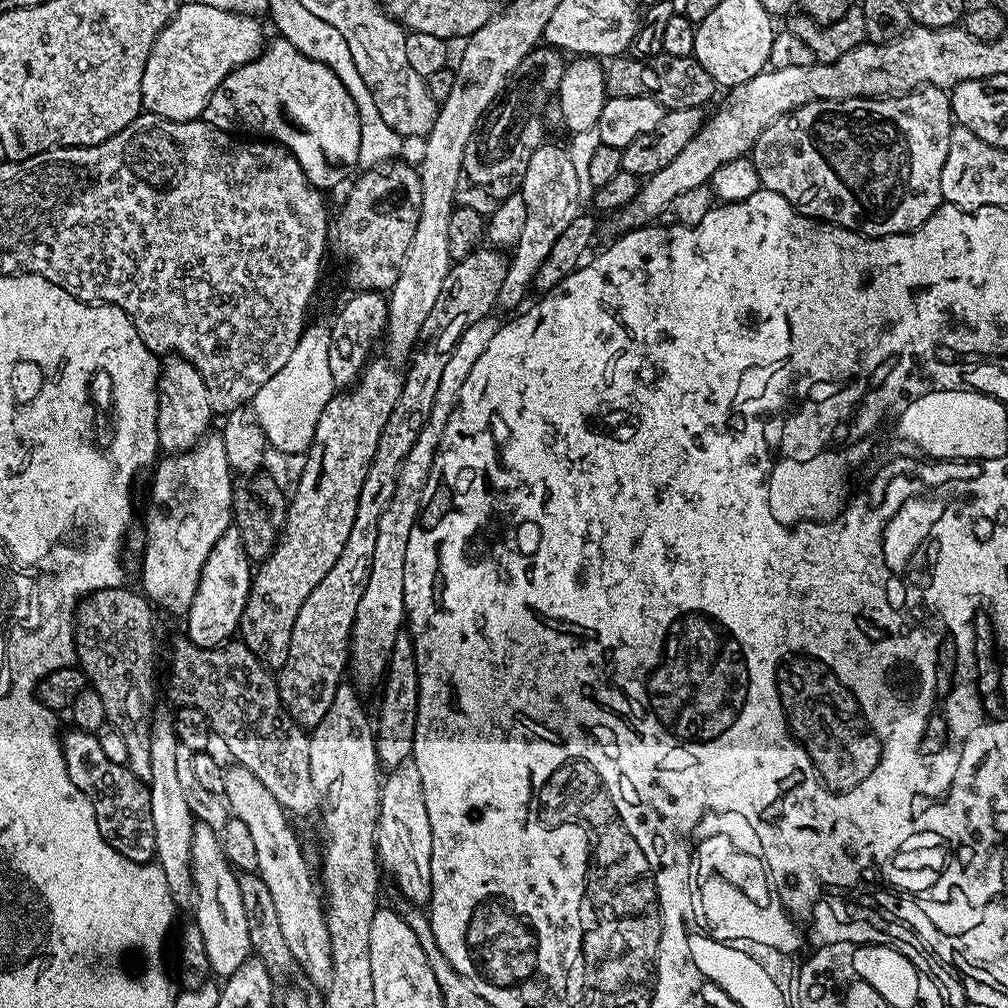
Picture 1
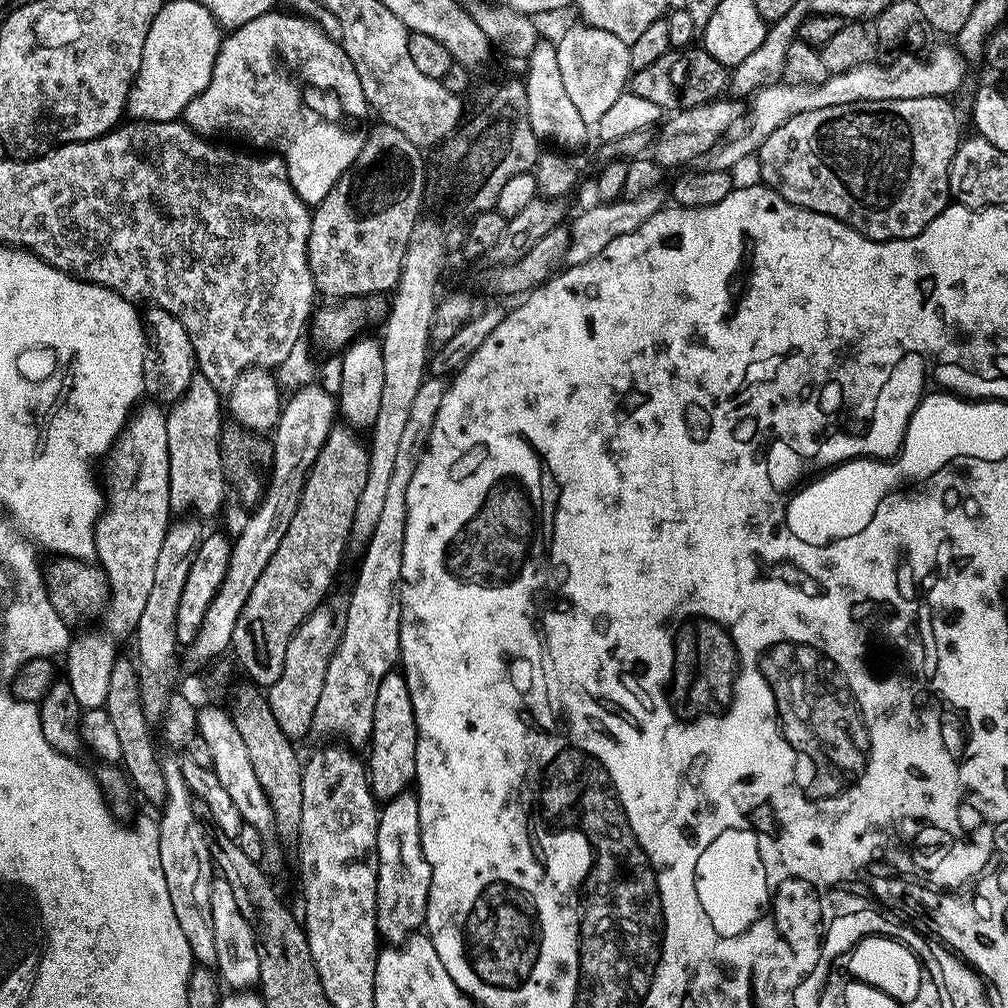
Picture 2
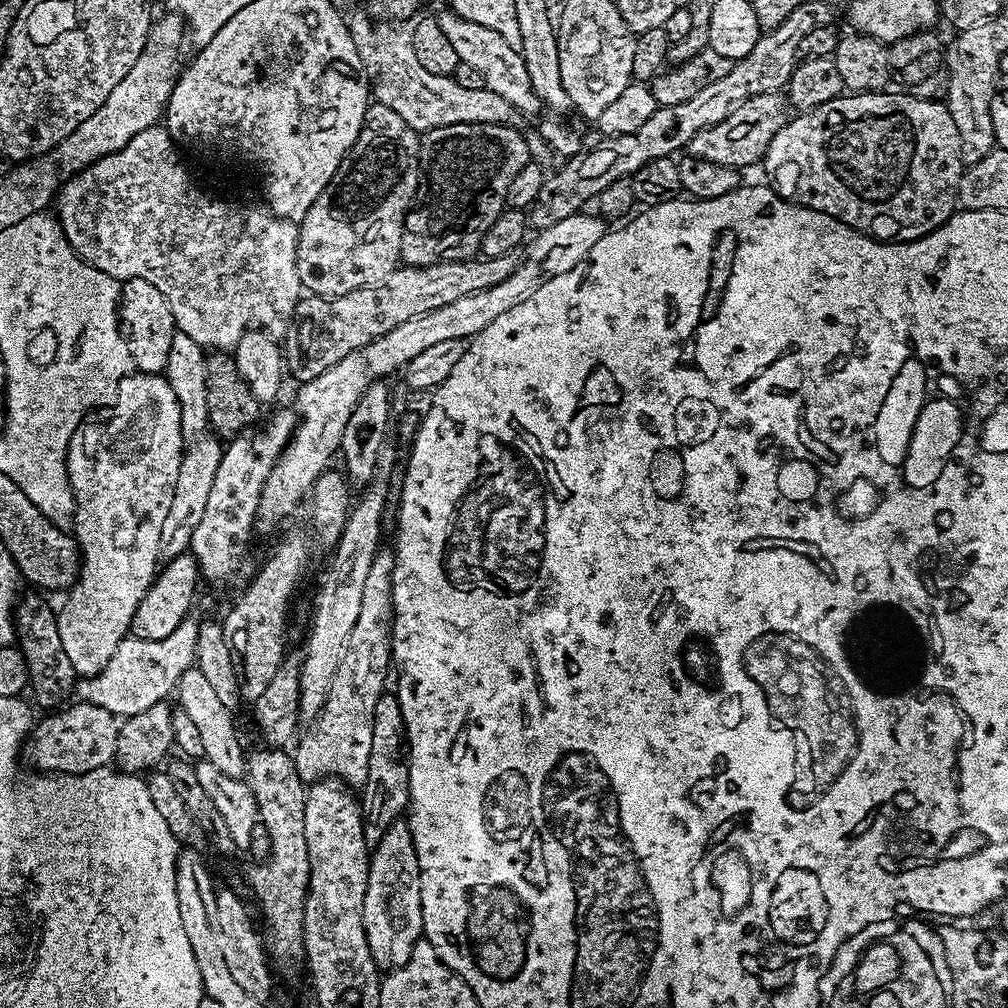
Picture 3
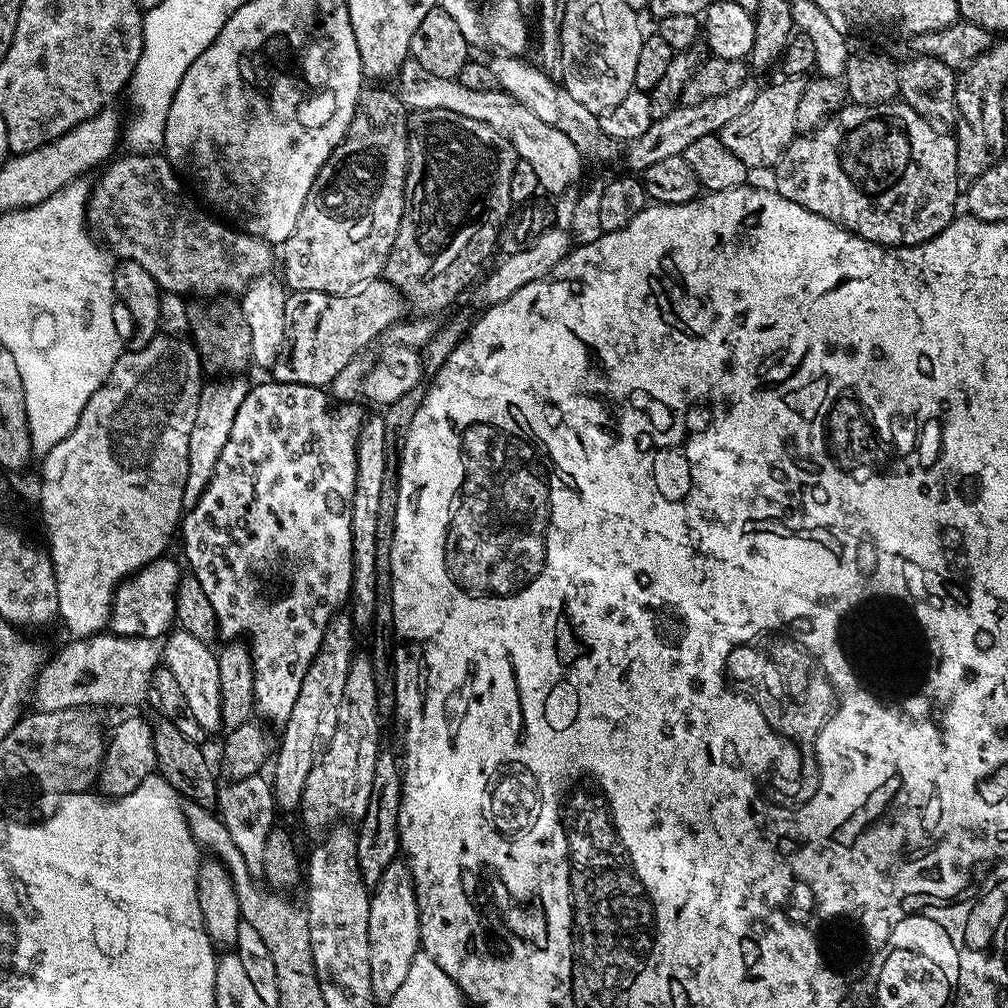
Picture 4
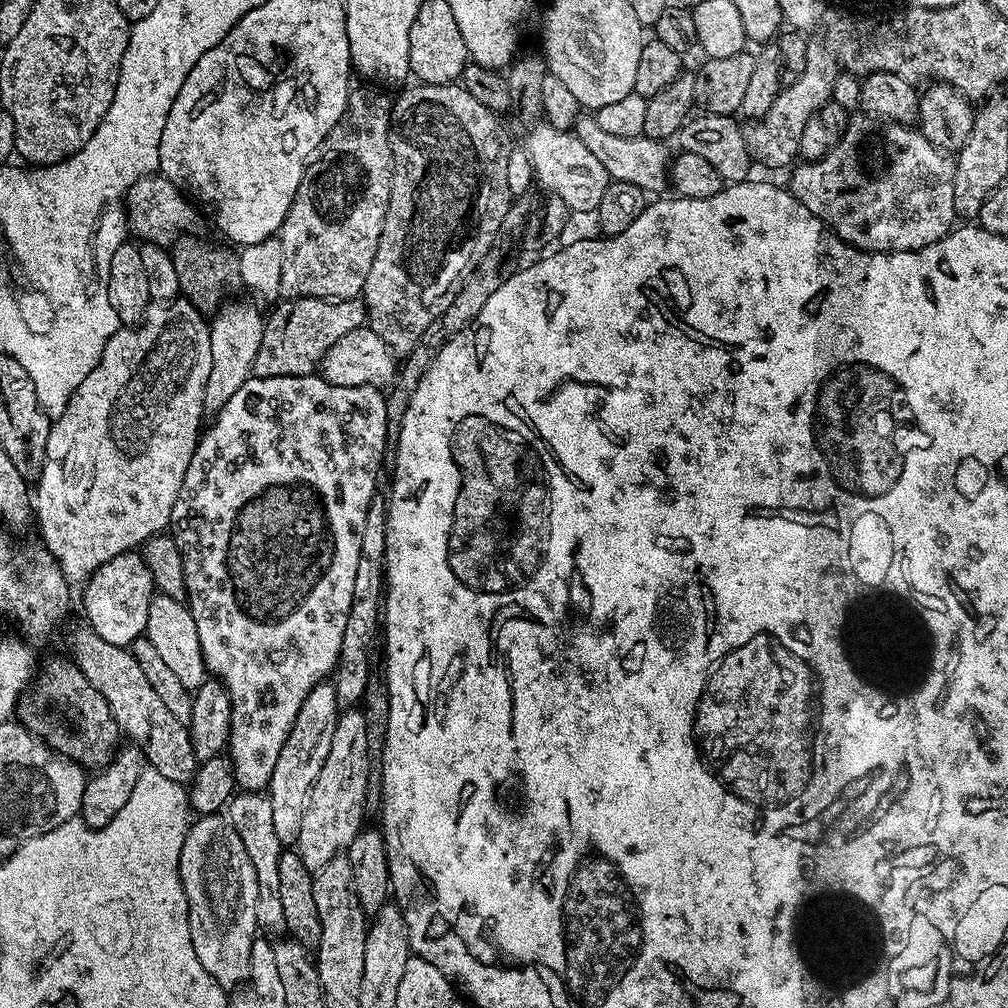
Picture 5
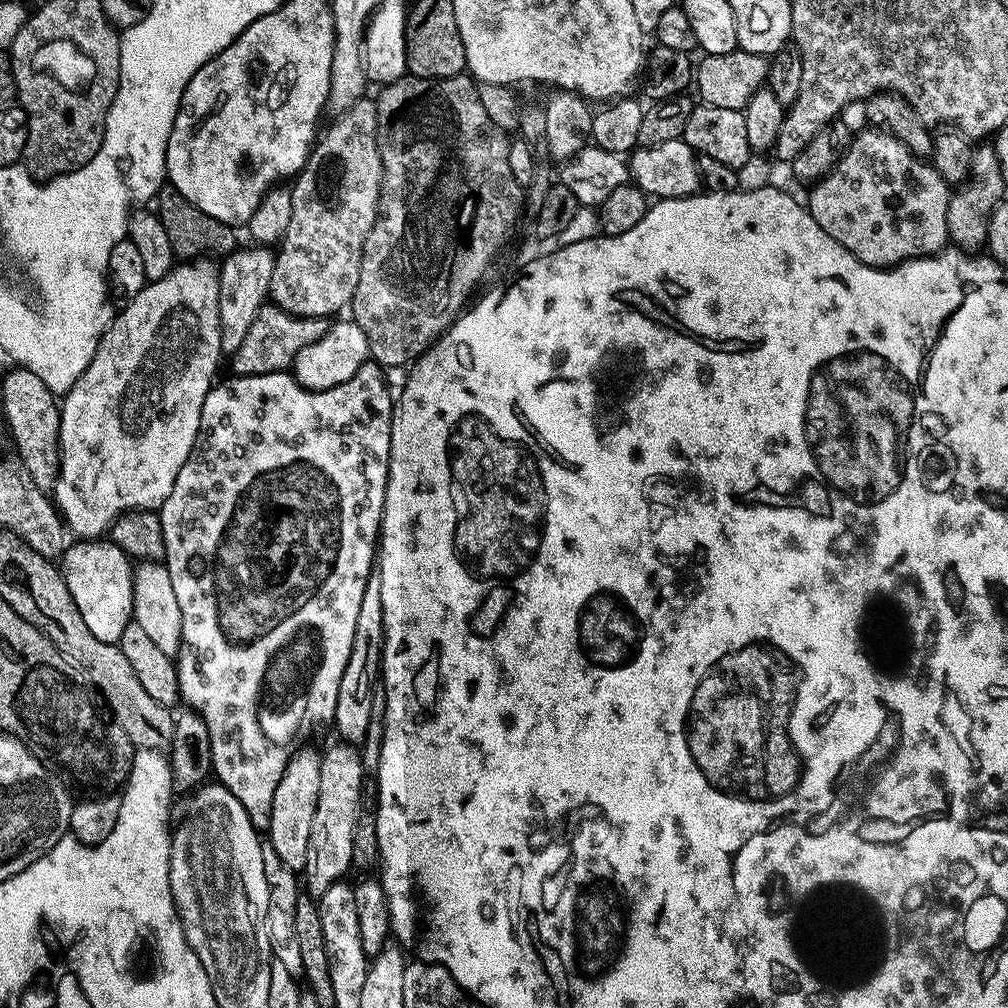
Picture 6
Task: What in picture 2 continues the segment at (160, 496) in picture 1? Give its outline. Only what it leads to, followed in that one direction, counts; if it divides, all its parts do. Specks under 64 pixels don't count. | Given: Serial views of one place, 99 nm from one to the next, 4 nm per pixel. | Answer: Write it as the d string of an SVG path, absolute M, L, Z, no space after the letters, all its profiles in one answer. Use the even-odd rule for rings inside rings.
M197 374L193 376L190 386L185 390L184 397L176 401L167 417L172 511L176 514L195 514L197 517L212 516L223 506L224 492L226 493L220 453L220 434L224 431L226 423L221 393L217 392L214 386L210 386L204 375Z

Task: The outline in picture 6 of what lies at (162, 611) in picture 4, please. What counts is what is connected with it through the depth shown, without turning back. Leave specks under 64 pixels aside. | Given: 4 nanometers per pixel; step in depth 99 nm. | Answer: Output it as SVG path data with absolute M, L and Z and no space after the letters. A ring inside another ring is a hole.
M104 538L80 540L72 543L69 543L63 550L62 561L64 560L64 564L62 563L62 571L66 586L70 586L70 594L78 606L78 614L82 614L82 622L86 622L86 627L94 633L94 638L98 638L102 642L119 644L122 630L132 620L133 561L117 544Z

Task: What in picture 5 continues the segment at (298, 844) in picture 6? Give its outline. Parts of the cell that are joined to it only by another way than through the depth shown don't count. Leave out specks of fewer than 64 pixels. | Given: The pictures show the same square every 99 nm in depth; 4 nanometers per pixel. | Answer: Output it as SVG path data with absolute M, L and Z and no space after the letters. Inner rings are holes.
M335 683L316 684L314 690L306 694L306 702L302 702L302 710L298 710L298 718L294 718L294 726L282 746L282 754L278 754L278 762L274 762L274 774L266 795L274 809L274 834L278 834L281 845L295 845L302 830L302 814L306 810L308 795L318 778L318 770L322 770L322 762L326 762L326 754L330 754L330 742L334 742L334 730L341 711L340 703L336 701Z

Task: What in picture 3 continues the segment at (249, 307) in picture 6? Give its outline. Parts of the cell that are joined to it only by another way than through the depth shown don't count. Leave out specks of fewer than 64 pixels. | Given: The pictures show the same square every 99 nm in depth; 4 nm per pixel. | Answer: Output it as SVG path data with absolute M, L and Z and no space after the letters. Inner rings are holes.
M212 434L195 437L187 447L182 458L182 466L178 466L178 486L174 486L170 514L162 526L160 555L165 561L183 556L191 549L194 530L197 529L198 522L202 522L206 501L210 499L210 486L214 486L214 474L218 474L218 462L222 462L224 449L225 445Z

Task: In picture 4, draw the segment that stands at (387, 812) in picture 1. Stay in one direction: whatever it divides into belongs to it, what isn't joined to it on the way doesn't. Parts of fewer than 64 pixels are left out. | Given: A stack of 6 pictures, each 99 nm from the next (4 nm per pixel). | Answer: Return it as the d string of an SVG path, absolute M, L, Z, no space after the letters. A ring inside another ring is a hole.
M403 859L386 866L386 872L370 892L370 986L377 1005L386 1006L410 971L410 962L421 951L420 915L416 905L416 887L412 871Z

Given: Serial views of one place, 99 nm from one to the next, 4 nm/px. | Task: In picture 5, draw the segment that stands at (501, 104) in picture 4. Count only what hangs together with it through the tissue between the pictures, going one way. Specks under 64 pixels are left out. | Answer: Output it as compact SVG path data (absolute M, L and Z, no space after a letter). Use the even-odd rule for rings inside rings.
M548 130L545 136L532 136L528 141L523 141L522 147L530 154L530 162L536 171L536 179L542 185L545 184L547 191L557 195L566 202L570 212L582 210L596 210L598 202L602 202L602 194L606 194L610 183L606 166L602 166L602 162L598 162L598 158L594 158L594 154L590 154L590 150L586 150L586 146L582 146L582 142L574 134L567 131Z

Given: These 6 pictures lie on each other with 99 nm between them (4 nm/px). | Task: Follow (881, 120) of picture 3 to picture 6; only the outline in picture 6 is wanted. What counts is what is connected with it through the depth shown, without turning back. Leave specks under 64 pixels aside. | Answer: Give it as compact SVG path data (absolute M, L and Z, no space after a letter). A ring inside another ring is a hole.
M869 126L853 135L852 145L844 151L844 157L811 185L807 210L834 242L846 246L846 250L863 264L869 264L871 268L894 268L908 260L944 251L949 243L946 230L949 195L950 185L932 162L914 155L890 133Z

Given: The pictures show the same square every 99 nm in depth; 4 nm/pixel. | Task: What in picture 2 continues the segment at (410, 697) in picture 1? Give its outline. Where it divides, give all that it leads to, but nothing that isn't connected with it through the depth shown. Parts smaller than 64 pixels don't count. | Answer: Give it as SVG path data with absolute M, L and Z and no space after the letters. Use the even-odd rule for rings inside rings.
M390 671L386 678L382 678L382 682L378 682L378 694L374 697L372 738L366 745L368 785L377 801L387 802L409 791L416 779L417 746L418 730L414 718L414 702L410 702L410 686L406 686L403 671Z

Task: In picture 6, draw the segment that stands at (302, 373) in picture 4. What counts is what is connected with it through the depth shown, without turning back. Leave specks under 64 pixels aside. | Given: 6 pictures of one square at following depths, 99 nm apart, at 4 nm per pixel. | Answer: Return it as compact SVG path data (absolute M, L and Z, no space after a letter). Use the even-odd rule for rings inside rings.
M266 302L255 316L254 322L250 324L246 338L242 340L242 344L238 346L238 350L231 353L230 360L232 360L233 368L231 371L237 376L260 376L263 373L287 371L293 365L294 358L298 352L324 335L329 325L329 321L321 315L294 316L275 304Z

